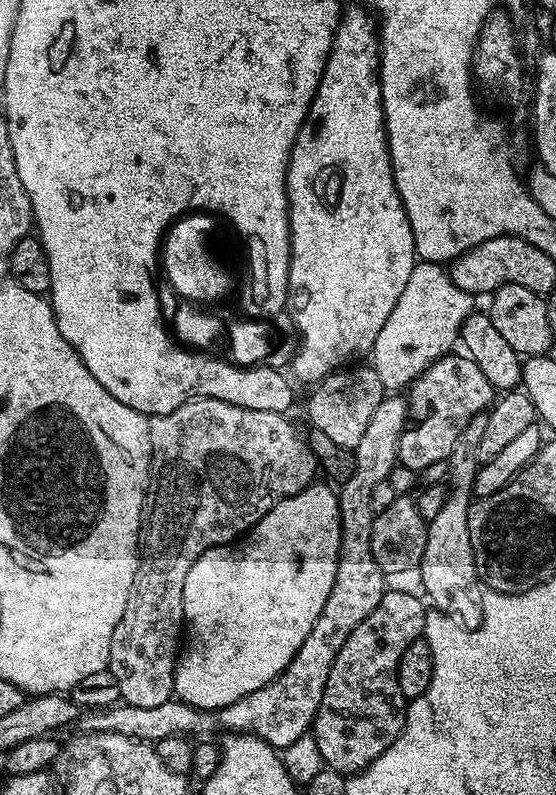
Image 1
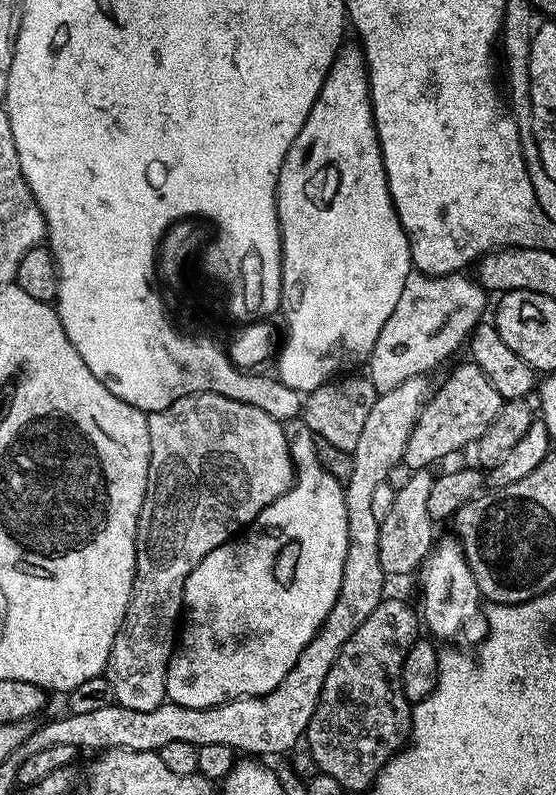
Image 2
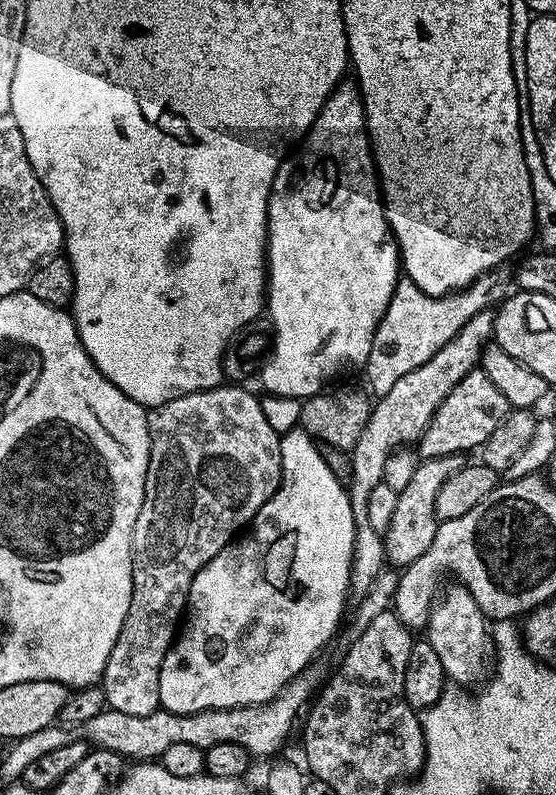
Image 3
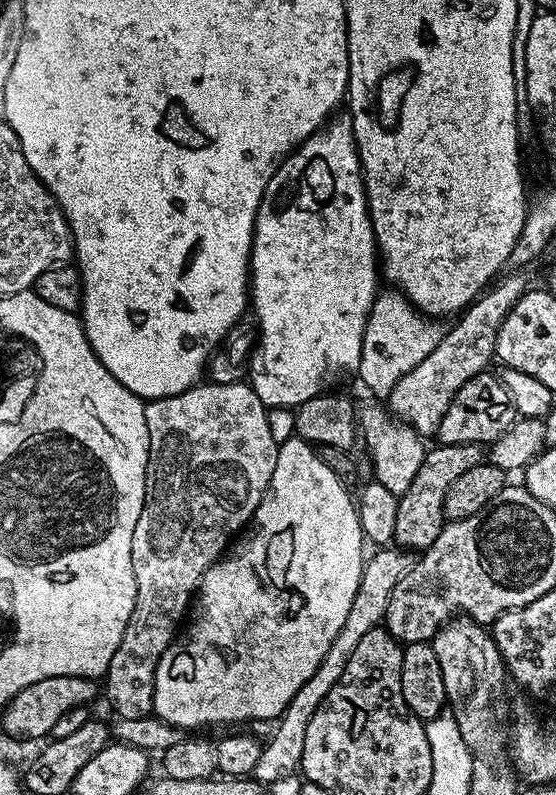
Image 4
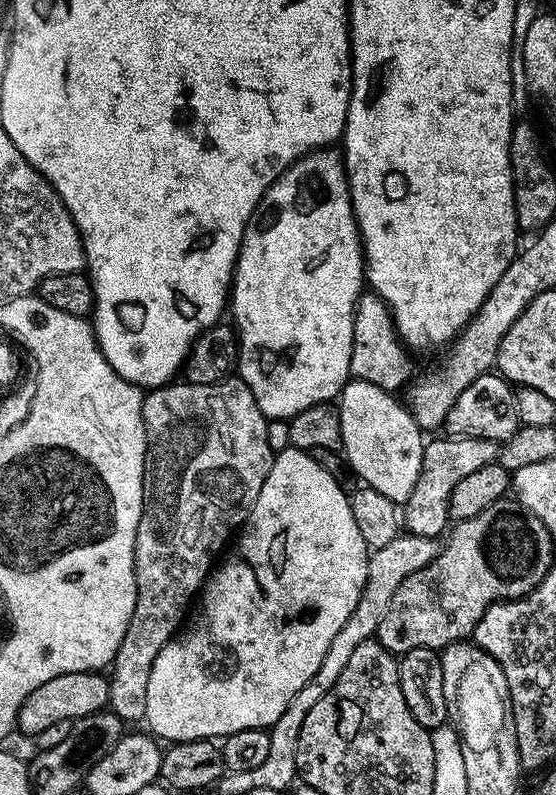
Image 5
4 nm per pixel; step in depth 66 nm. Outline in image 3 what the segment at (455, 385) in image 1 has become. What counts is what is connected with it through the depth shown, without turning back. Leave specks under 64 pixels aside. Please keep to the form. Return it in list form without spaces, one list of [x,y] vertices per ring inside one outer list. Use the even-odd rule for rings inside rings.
[[[479,370],[466,374],[450,394],[438,406],[434,418],[426,426],[418,441],[418,456],[420,460],[437,460],[440,456],[454,456],[468,454],[468,451],[479,449],[494,434],[494,430],[503,422],[510,409],[506,398],[494,387],[494,382],[486,378],[486,374]]]

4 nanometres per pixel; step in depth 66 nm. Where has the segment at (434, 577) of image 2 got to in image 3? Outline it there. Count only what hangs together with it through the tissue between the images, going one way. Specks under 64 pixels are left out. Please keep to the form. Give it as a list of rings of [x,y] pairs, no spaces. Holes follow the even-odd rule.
[[[463,586],[455,587],[450,589],[448,593],[445,591],[432,605],[432,613],[428,615],[426,639],[430,642],[430,646],[434,646],[438,659],[442,661],[445,677],[449,681],[460,686],[472,686],[468,684],[476,683],[476,685],[479,685],[485,679],[484,667],[487,664],[489,667],[490,664],[490,628],[489,625],[484,625],[486,623],[484,612],[478,606],[478,602],[474,602],[474,598],[468,593],[467,588]]]

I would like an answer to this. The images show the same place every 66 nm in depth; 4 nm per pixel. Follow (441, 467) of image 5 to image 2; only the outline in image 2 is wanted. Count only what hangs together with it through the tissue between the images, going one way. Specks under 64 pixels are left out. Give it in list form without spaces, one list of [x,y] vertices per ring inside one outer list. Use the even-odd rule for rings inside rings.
[[[428,470],[413,471],[406,486],[396,489],[394,502],[390,506],[386,518],[380,520],[378,530],[378,562],[382,562],[385,577],[408,576],[419,569],[428,559],[428,553],[434,547],[432,529],[434,523],[427,507],[434,476]]]

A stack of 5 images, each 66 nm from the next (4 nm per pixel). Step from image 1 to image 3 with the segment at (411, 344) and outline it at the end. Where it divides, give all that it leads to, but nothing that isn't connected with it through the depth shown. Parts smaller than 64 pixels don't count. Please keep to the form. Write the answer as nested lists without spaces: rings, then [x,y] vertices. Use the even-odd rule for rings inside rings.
[[[493,270],[458,292],[431,296],[418,290],[410,279],[397,280],[390,306],[386,306],[386,314],[382,314],[374,330],[374,342],[366,365],[367,391],[373,397],[382,397],[394,382],[398,382],[398,378],[402,378],[402,374],[410,374],[410,370],[418,370],[422,362],[430,362],[430,358],[434,358],[434,354],[438,354],[438,350],[442,350],[442,346],[446,346],[446,342],[450,342],[450,338],[454,338],[470,318],[474,318],[474,314],[489,311],[501,303],[507,284],[510,284],[509,273],[507,276],[504,270]]]

